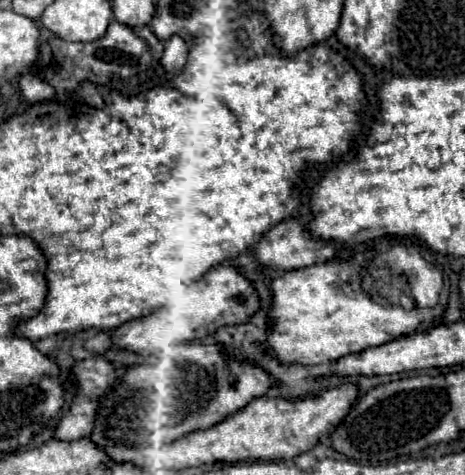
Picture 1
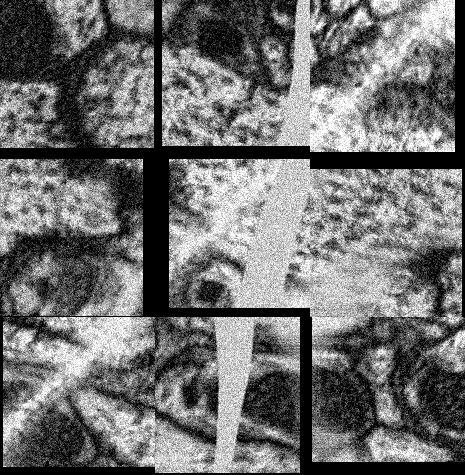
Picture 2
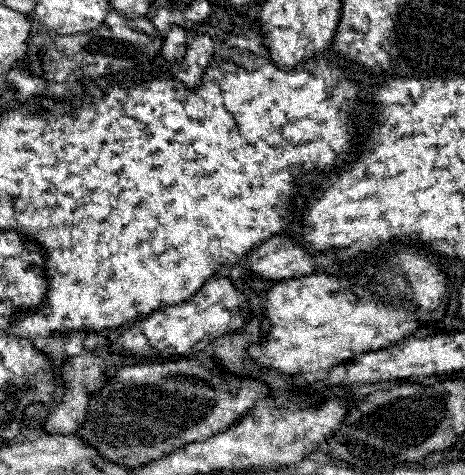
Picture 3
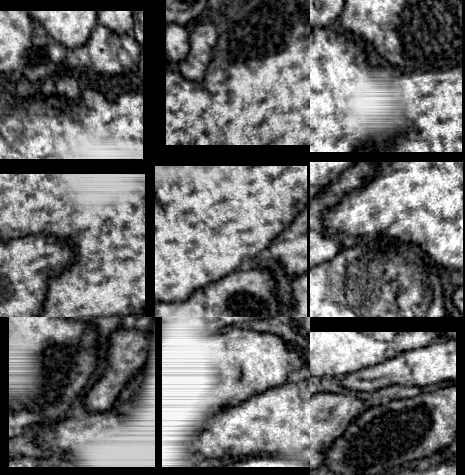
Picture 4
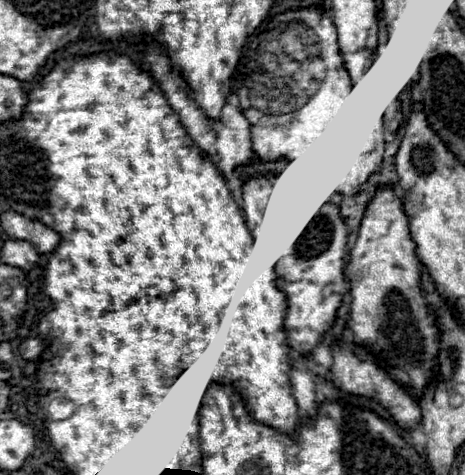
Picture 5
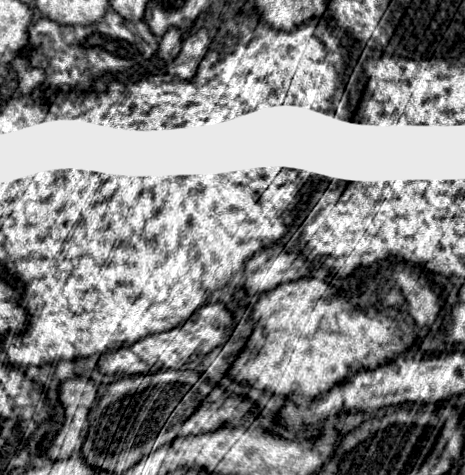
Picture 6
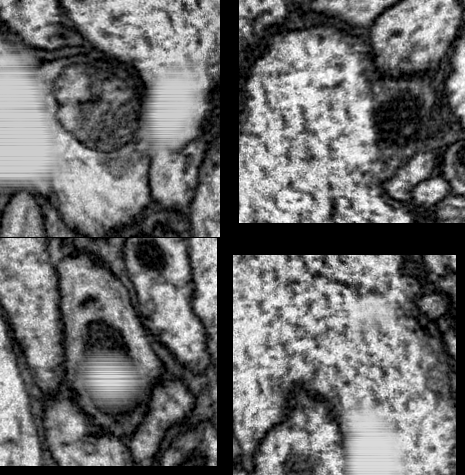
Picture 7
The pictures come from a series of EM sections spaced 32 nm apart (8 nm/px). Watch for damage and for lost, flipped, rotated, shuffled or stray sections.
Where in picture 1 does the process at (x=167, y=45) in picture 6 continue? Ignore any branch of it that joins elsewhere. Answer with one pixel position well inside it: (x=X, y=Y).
(x=174, y=61)

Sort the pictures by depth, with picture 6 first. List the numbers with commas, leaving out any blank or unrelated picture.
6, 3, 1, 2, 7, 4, 5

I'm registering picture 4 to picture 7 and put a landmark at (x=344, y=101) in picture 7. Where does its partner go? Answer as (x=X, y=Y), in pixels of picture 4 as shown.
(x=297, y=67)

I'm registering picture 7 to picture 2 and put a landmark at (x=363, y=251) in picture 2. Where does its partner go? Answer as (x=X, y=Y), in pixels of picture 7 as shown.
(x=290, y=349)

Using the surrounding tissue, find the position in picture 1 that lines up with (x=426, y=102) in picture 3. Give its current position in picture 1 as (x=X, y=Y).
(x=422, y=103)

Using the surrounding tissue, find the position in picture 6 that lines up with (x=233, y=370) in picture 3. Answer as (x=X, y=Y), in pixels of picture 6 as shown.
(x=223, y=380)

